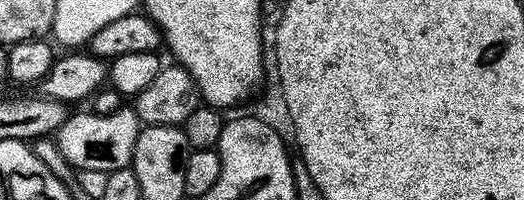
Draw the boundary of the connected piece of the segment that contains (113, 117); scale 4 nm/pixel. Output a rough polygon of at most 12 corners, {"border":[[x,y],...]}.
{"border":[[133,107],[67,115],[56,141],[79,173],[131,167]]}

